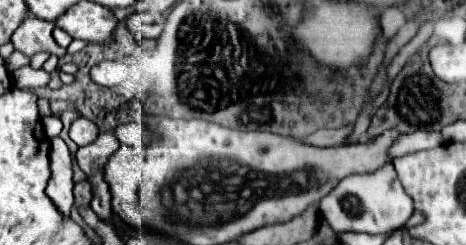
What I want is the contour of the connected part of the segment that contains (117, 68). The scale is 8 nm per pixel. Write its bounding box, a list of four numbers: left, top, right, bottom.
[90,61,128,87]

